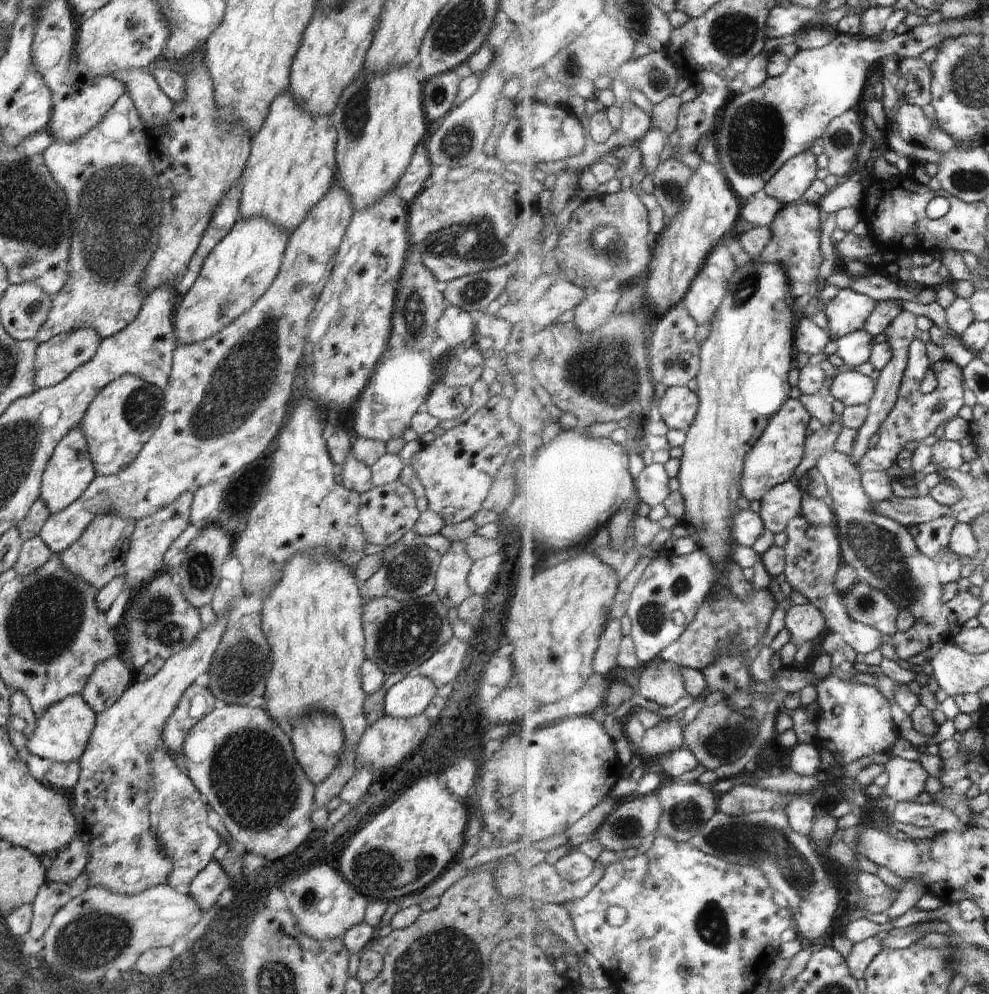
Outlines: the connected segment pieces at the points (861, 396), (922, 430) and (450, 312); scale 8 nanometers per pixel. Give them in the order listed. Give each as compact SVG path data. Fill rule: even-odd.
M844 368L835 376L830 393L846 406L869 405L876 390L877 383L872 376Z
M919 339L912 342L910 360L908 360L908 368L904 372L896 408L886 420L885 426L881 428L878 444L870 448L866 456L860 460L859 467L862 472L892 471L892 466L897 464L899 456L903 454L908 442L917 440L919 443L920 440L926 440L928 436L936 433L940 426L947 425L951 420L961 416L961 410L966 404L964 392L966 392L966 380L962 366L949 359L932 362L928 356L926 344ZM928 374L933 374L939 384L931 393L924 394L920 390L920 384Z
M448 304L434 328L439 338L446 340L450 348L462 346L472 334L477 335L476 326L470 314Z

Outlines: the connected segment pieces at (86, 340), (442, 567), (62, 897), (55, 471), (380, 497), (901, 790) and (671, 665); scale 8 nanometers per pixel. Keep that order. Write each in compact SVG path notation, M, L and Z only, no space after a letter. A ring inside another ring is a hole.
M78 329L60 333L39 343L33 376L37 390L56 386L73 370L88 362L100 346L101 340L94 329Z
M451 542L450 550L440 556L435 582L435 592L448 609L460 607L460 604L473 596L468 585L468 576L473 561L466 554L466 546L461 542Z
M44 882L32 902L33 918L26 936L34 940L43 938L54 916L74 899L76 893L78 893L76 889L65 883Z
M81 426L75 427L56 445L41 478L39 498L52 513L60 512L80 498L90 483L98 476L89 457L87 442Z
M396 480L384 486L372 487L359 496L358 522L362 525L365 539L373 545L393 546L413 528L419 517L412 490Z
M892 756L884 765L889 772L889 783L883 789L885 798L891 804L914 800L926 790L931 774L920 761Z
M662 662L658 668L652 668L644 674L640 688L637 692L642 692L644 696L648 696L648 700L664 700L664 702L678 702L684 696L688 696L686 684L680 676L678 670L679 664L675 662ZM668 696L668 698L662 698Z

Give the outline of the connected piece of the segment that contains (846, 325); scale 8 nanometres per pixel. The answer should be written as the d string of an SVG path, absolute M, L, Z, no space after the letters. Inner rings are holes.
M841 288L839 294L824 309L829 318L832 340L866 329L869 319L878 308L878 300L855 292L853 289Z

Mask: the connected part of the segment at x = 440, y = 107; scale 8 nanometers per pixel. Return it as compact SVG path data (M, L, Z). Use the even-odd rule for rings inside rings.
M455 71L426 79L423 85L423 109L432 122L440 121L451 110L461 78Z

